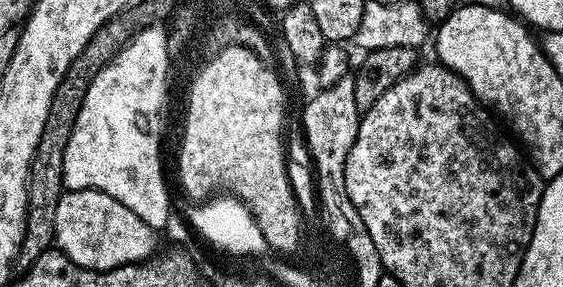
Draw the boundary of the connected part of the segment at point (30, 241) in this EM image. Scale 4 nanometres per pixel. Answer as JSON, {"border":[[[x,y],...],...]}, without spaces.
{"border":[[[126,18],[111,19],[89,41],[77,61],[69,67],[69,73],[61,81],[57,93],[53,97],[53,105],[49,105],[49,113],[45,117],[45,129],[41,133],[41,141],[37,141],[37,149],[33,149],[33,161],[29,165],[27,178],[27,216],[21,259],[24,264],[31,264],[41,257],[41,253],[52,250],[55,243],[55,222],[57,221],[57,205],[65,190],[65,149],[69,149],[69,137],[73,137],[73,125],[77,125],[77,113],[81,113],[81,105],[85,101],[85,93],[93,81],[93,77],[119,50],[127,44],[127,40],[135,34],[139,24],[126,23]]]}

